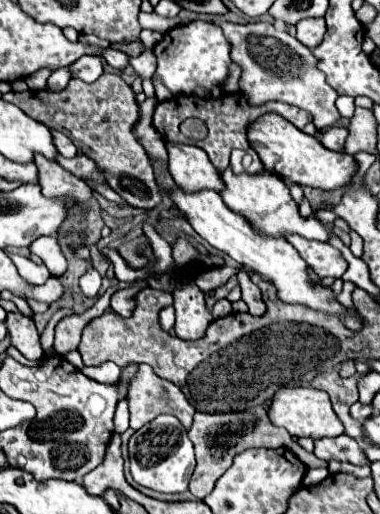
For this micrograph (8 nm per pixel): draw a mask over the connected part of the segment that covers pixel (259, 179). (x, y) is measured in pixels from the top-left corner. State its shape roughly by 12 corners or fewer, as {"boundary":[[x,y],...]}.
{"boundary":[[219,171],[223,203],[261,233],[327,242],[273,173]]}

